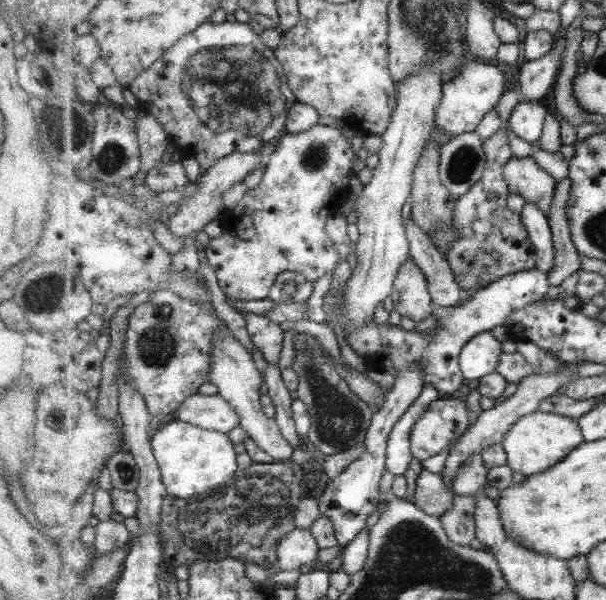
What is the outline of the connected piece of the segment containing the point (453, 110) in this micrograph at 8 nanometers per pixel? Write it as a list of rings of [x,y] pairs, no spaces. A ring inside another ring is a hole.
[[[477,58],[466,61],[466,65],[452,81],[443,86],[443,100],[436,111],[436,126],[444,129],[446,134],[458,136],[474,132],[479,128],[482,118],[500,103],[502,96],[508,91],[506,74],[498,68],[497,62],[486,62]]]

